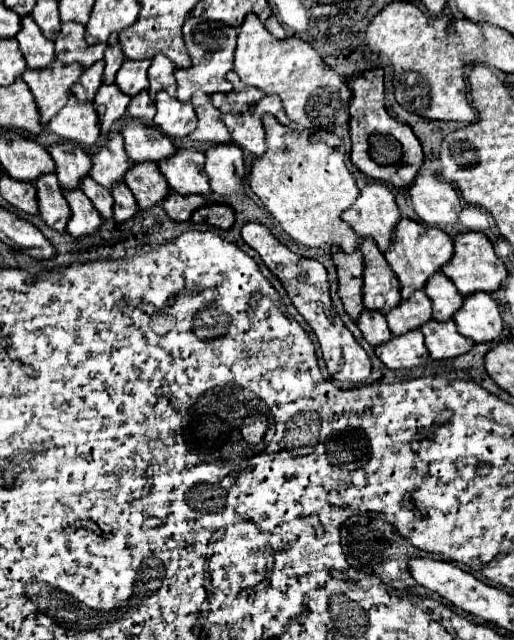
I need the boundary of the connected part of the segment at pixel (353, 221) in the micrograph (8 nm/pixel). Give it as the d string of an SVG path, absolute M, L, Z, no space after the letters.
M367 184L357 202L341 218L361 236L373 238L381 252L389 250L401 220L395 196L385 184Z

